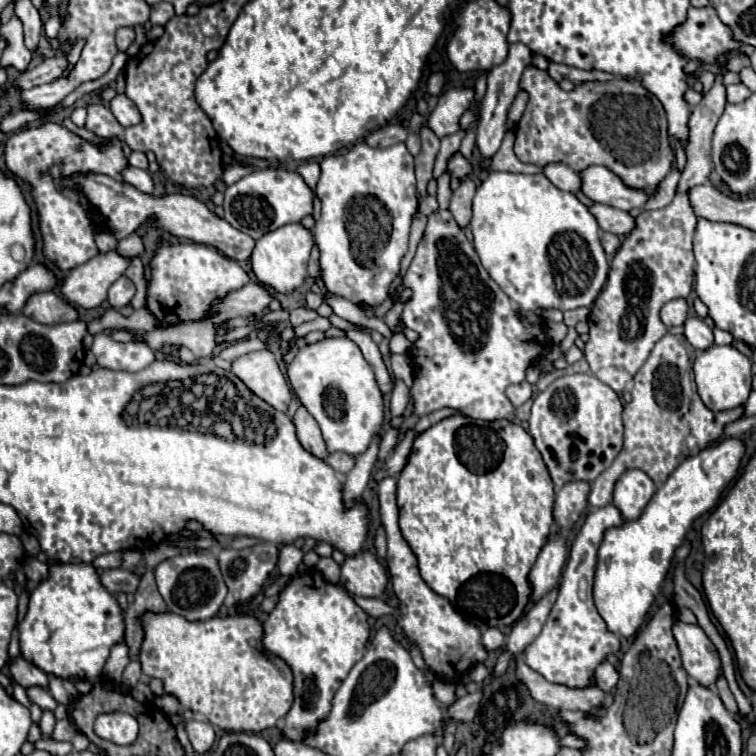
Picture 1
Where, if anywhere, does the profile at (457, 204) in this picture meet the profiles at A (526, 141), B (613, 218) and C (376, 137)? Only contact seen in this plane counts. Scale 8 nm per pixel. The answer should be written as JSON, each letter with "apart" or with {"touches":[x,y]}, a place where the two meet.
{"A":"apart","B":"apart","C":"apart"}

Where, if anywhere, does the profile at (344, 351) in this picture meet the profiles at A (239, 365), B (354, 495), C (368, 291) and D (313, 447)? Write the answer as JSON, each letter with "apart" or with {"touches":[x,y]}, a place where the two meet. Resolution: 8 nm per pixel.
{"A":{"touches":[289,384]},"B":{"touches":[369,444]},"C":"apart","D":{"touches":[318,426]}}

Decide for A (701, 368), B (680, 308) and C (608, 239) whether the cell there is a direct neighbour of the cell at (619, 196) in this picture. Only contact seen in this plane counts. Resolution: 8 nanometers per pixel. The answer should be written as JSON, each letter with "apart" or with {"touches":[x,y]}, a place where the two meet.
{"A":"apart","B":"apart","C":"apart"}

